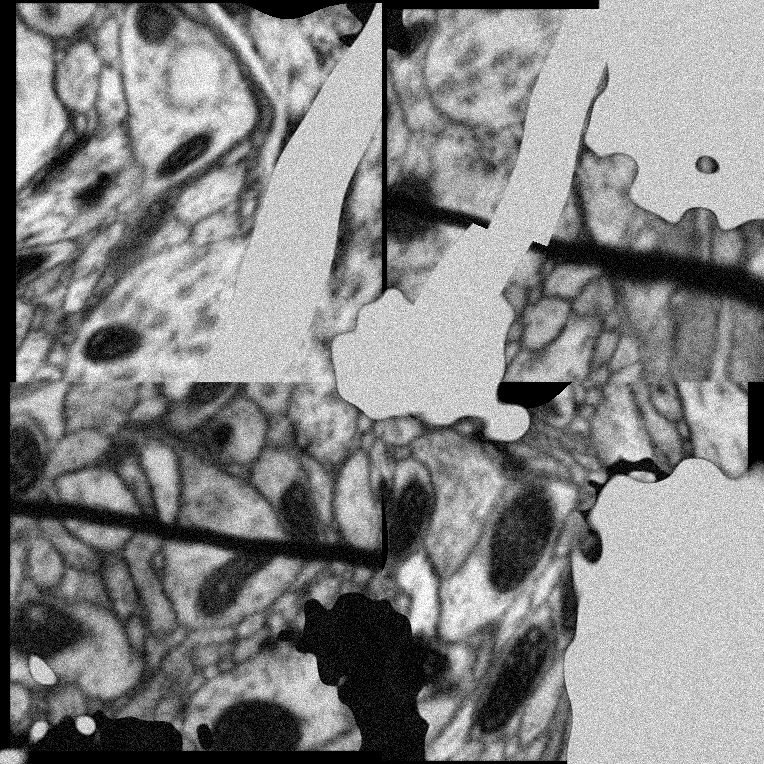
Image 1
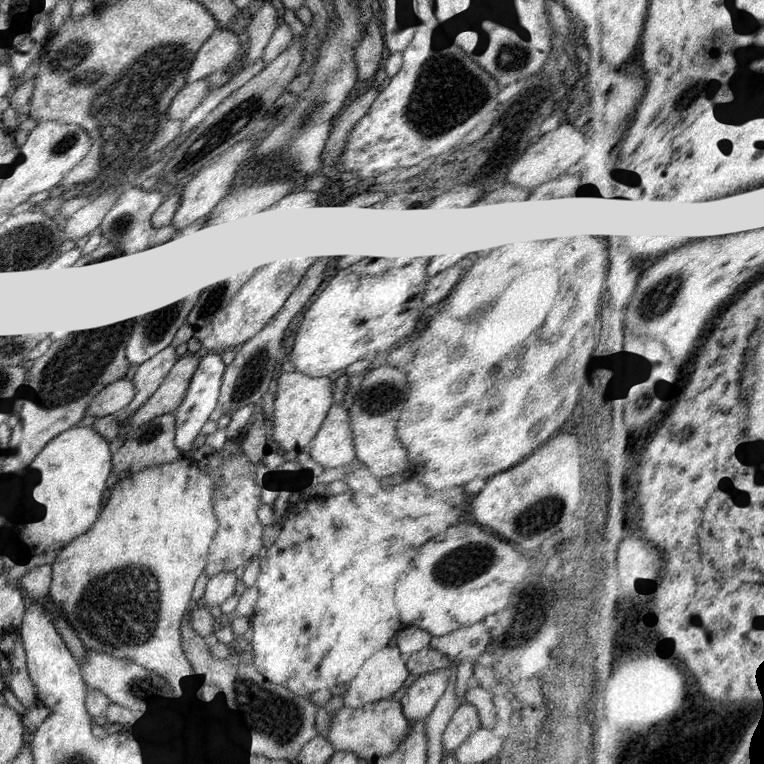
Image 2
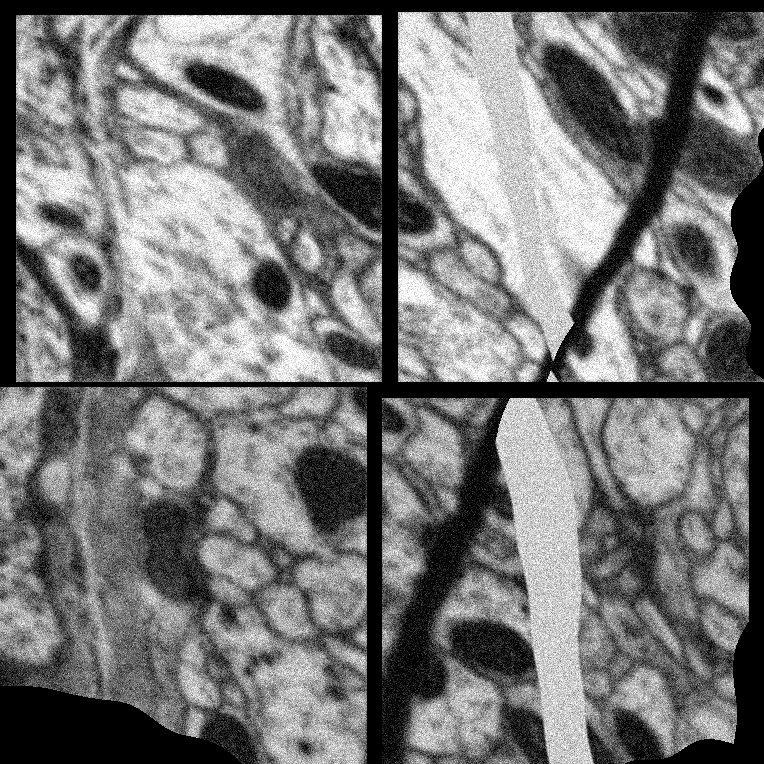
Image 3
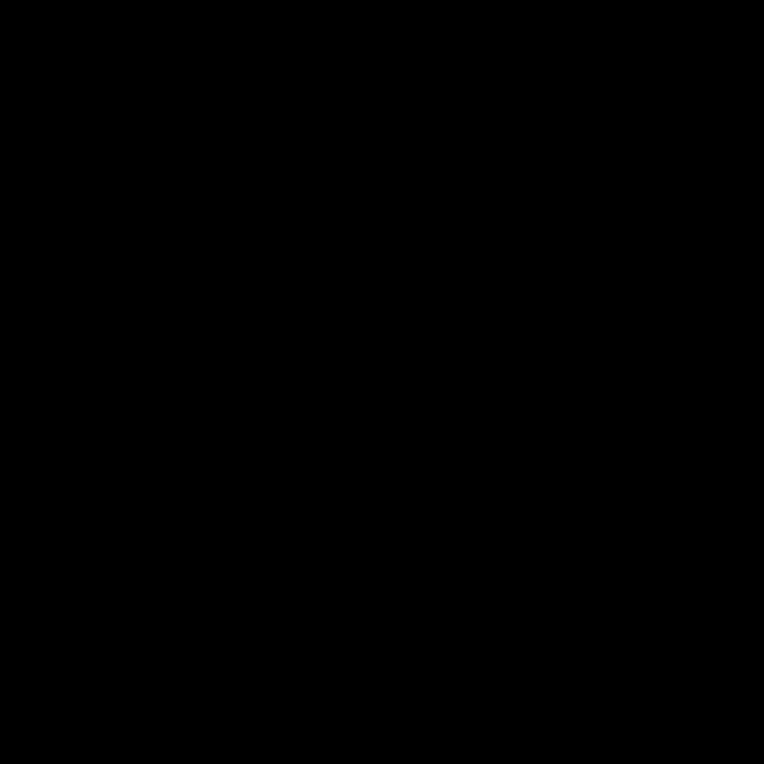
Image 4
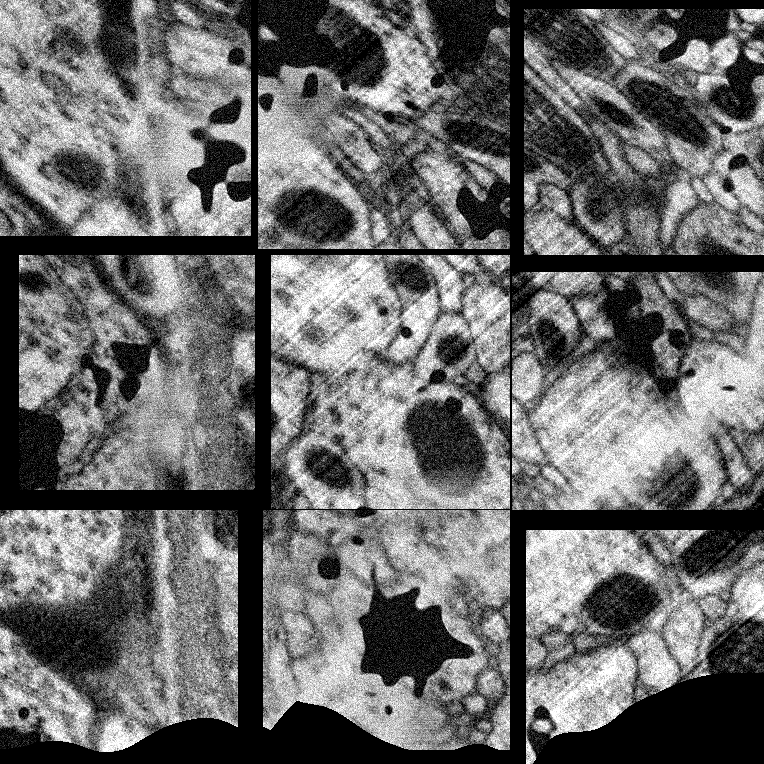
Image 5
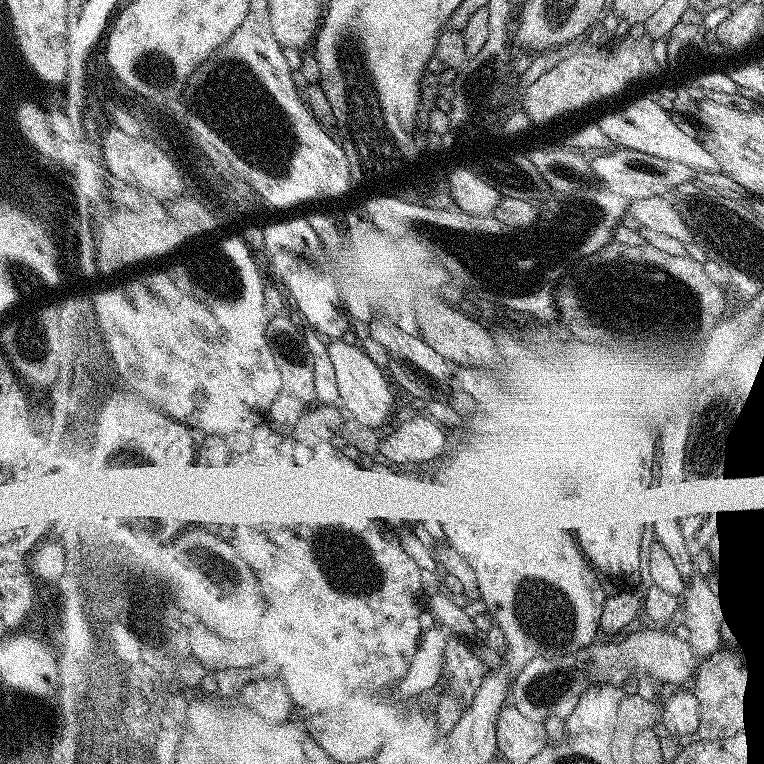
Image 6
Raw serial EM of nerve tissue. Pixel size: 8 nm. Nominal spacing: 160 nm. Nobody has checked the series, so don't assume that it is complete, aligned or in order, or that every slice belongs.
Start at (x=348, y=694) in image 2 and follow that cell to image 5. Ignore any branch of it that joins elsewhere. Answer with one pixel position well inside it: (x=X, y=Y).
(x=410, y=552)

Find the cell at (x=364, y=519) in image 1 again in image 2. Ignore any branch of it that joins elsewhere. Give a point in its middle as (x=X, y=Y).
(x=300, y=400)

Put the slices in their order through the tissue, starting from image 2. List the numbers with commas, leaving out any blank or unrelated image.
2, 6, 5, 1, 3

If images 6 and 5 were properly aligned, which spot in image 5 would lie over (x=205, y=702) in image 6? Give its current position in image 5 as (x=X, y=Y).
(x=313, y=588)

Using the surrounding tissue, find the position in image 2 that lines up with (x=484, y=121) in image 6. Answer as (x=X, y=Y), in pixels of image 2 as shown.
(x=241, y=42)

